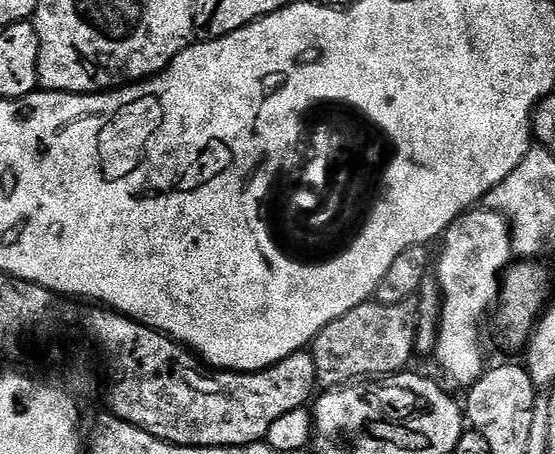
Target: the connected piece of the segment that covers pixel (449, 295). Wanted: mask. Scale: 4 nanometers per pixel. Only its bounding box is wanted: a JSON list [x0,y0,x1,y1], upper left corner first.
[435,206,515,390]

